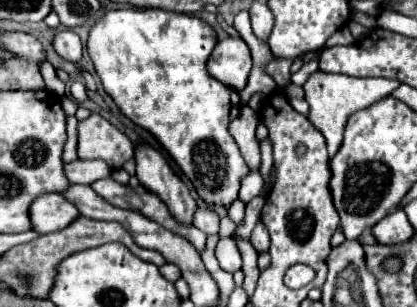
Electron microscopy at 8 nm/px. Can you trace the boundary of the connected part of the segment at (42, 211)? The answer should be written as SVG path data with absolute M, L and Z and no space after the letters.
M41 194L33 200L29 216L33 230L39 234L47 234L71 224L71 220L79 216L79 210L75 210L75 206L61 194Z

